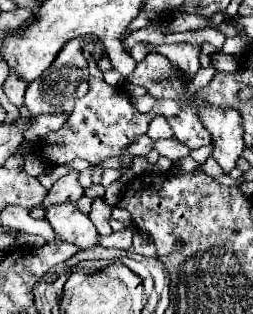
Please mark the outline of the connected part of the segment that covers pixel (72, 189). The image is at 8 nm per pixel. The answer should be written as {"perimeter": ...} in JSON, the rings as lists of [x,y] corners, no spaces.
{"perimeter":[[[70,170],[70,174],[62,176],[50,190],[46,196],[46,202],[42,202],[42,206],[52,206],[56,202],[64,202],[64,200],[78,200],[84,194],[84,188],[78,184],[78,170]]]}

